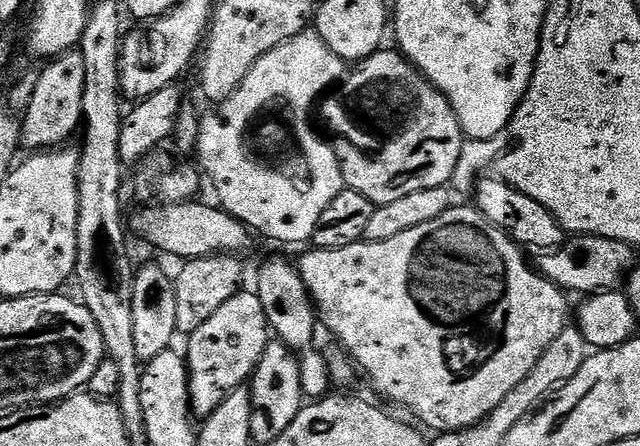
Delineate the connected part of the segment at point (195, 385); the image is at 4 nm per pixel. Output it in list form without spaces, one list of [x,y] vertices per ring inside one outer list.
[[[241,292],[235,294],[206,324],[202,324],[187,339],[188,350],[186,349],[186,374],[188,370],[188,398],[192,401],[192,410],[199,416],[206,416],[232,390],[238,389],[239,386],[245,385],[252,378],[256,366],[262,360],[263,350],[266,349],[270,341],[270,327],[266,320],[266,312],[262,308],[262,300],[255,292]]]

